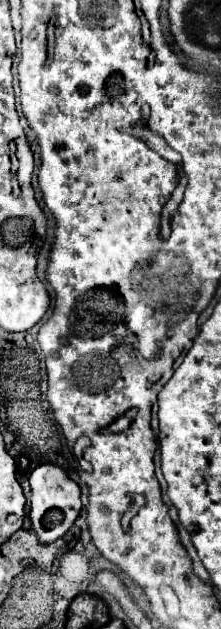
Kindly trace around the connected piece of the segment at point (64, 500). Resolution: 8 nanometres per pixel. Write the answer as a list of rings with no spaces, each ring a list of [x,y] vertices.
[[[40,464],[30,474],[30,522],[42,544],[50,544],[64,536],[80,514],[80,486],[56,464]]]

